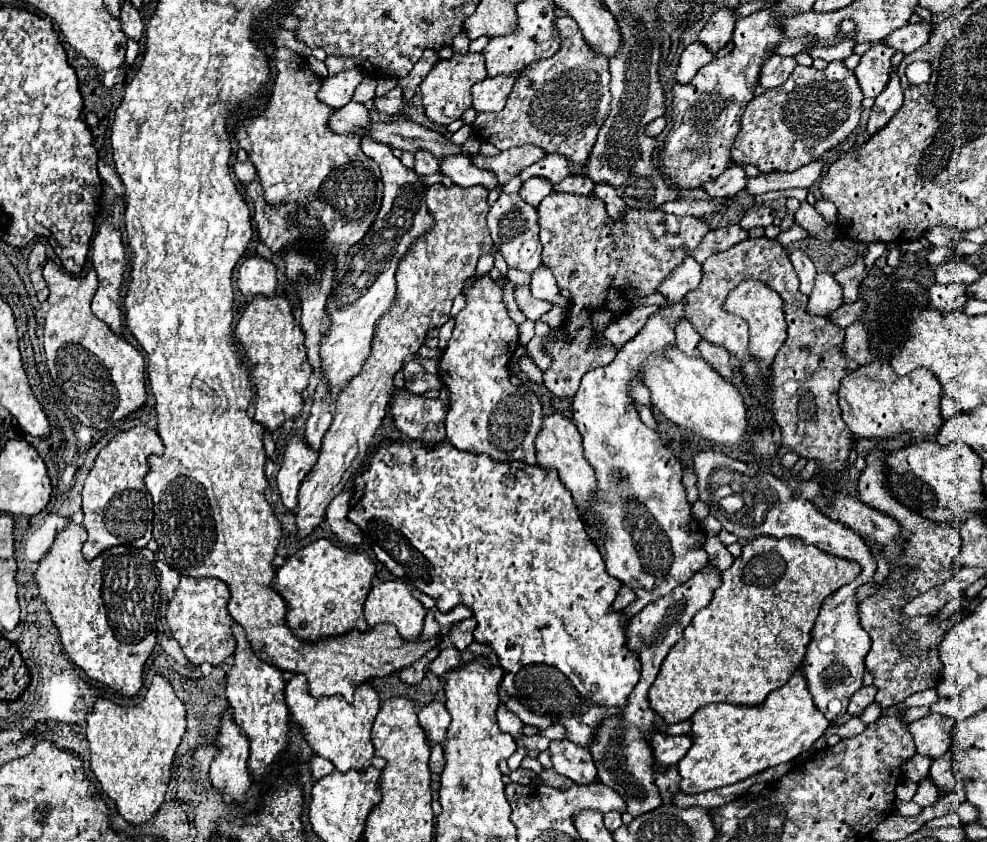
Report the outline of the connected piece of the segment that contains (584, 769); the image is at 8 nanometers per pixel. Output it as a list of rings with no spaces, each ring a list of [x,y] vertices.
[[[551,740],[549,754],[553,768],[573,782],[587,784],[597,778],[597,768],[591,752],[573,744],[571,740]]]

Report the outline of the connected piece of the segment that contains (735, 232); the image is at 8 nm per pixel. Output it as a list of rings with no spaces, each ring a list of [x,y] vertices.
[[[733,224],[727,228],[717,228],[717,230],[711,230],[709,236],[705,236],[705,240],[701,240],[701,244],[693,252],[693,256],[695,256],[695,260],[699,260],[703,264],[709,256],[713,256],[721,250],[727,250],[747,238],[749,238],[747,230],[743,230],[739,224]]]

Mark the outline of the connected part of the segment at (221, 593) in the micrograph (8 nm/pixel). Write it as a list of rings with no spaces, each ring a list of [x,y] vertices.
[[[181,576],[179,588],[167,606],[167,622],[171,636],[179,642],[181,650],[193,666],[199,666],[203,662],[217,666],[235,652],[237,644],[233,638],[233,618],[227,610],[229,598],[231,592],[227,584],[217,578]]]

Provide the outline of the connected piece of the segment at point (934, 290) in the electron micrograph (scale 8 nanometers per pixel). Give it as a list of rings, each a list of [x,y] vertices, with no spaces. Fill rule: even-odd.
[[[933,284],[929,286],[929,300],[935,310],[955,312],[963,310],[967,302],[963,284]]]

